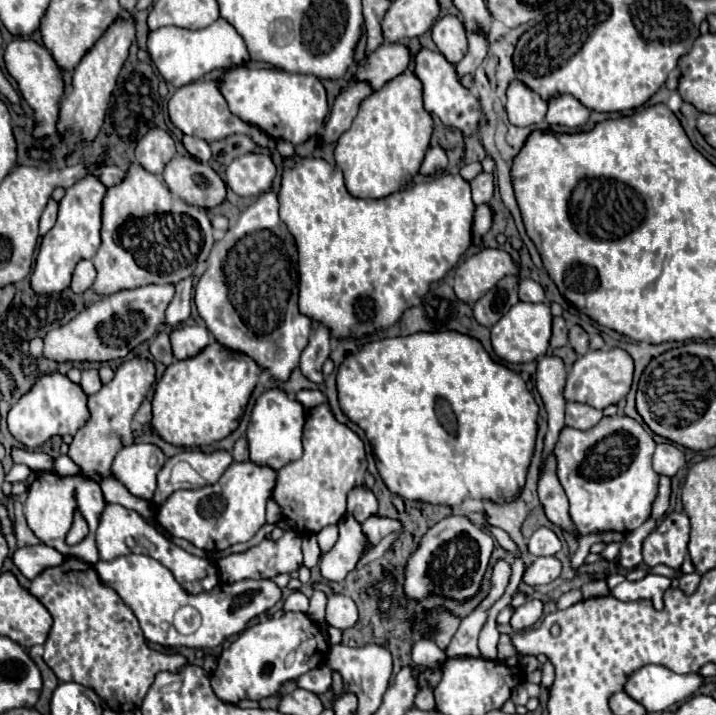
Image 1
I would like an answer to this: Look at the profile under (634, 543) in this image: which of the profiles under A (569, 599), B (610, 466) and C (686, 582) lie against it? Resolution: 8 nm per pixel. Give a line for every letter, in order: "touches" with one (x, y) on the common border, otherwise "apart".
A: apart
B: touches (639, 526)
C: apart

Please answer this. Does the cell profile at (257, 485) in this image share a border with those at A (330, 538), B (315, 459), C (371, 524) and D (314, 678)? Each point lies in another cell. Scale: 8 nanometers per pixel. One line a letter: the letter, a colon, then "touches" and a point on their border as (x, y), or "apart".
A: apart
B: touches (276, 483)
C: apart
D: apart

